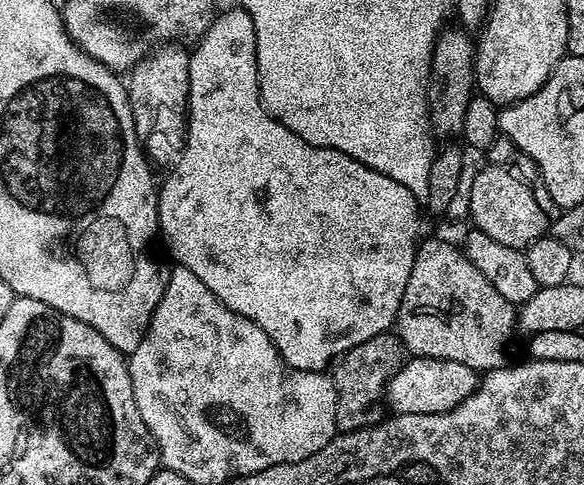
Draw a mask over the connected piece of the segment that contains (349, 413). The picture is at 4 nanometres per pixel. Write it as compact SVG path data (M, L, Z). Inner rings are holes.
M392 331L375 334L351 351L344 352L332 365L331 375L337 391L337 427L341 432L353 432L366 423L364 412L378 399L384 397L389 379L401 368L407 353L401 340Z

